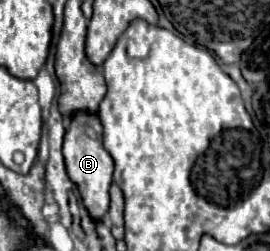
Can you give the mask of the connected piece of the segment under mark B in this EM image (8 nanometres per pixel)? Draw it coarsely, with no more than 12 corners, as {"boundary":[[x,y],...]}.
{"boundary":[[96,113],[64,135],[68,177],[96,221],[108,211],[114,161]]}

